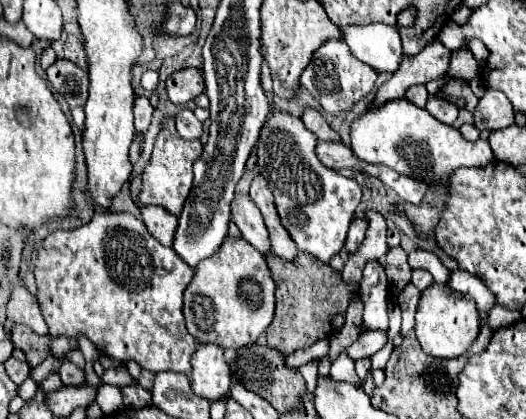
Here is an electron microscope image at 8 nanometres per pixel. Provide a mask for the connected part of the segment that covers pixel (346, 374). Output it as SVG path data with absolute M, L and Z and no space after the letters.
M341 354L333 362L333 366L331 366L331 378L335 382L347 382L347 384L353 384L357 388L361 388L361 384L363 384L363 380L355 372L355 362L347 354Z

